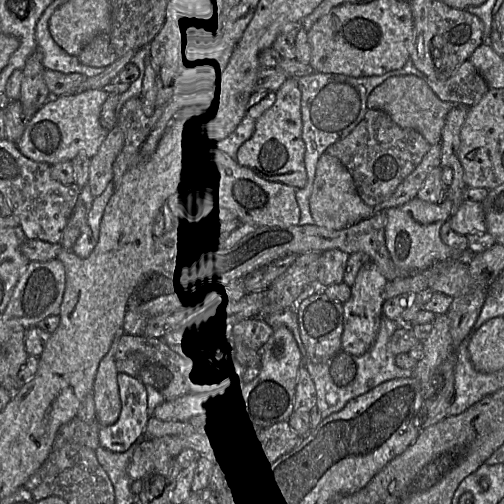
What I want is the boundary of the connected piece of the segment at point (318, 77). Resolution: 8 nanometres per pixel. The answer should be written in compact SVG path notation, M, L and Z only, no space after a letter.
M409 60L402 68L382 75L352 77L344 74L313 72L297 79L301 92L302 139L305 143L304 163L307 173L306 184L296 190L296 200L300 210L299 226L313 224L309 210L309 197L315 179L316 165L320 156L335 142L344 139L363 119L368 106L367 99L372 90L389 77L411 74L427 77Z

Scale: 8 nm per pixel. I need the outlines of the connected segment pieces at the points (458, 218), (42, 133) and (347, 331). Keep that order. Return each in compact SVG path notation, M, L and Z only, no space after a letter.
M463 200L449 218L452 229L460 234L487 231L482 202Z
M95 89L50 98L26 125L17 148L28 159L49 165L72 161L78 155L91 159L108 135L100 123L101 108L108 95L104 89Z
M372 263L365 264L357 274L355 283L351 287L351 297L343 304L342 350L354 356L365 354L374 344L381 326L383 291L387 279Z

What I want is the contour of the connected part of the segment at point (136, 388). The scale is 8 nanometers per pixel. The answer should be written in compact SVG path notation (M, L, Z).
M118 373L117 380L122 410L114 424L99 428L99 442L110 451L125 452L144 437L151 415L146 385L125 373Z

